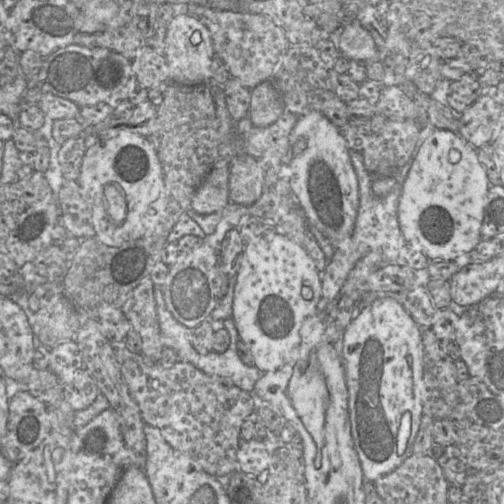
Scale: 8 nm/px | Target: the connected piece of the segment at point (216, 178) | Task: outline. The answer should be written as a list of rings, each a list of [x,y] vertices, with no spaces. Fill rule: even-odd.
[[[217,163],[195,191],[190,208],[198,214],[220,212],[229,200],[230,163]]]

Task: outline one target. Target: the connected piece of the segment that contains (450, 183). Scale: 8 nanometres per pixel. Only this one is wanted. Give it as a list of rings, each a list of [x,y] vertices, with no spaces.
[[[434,129],[428,136],[422,138],[415,151],[411,167],[402,184],[397,217],[401,233],[406,243],[410,243],[415,250],[421,251],[430,261],[454,261],[460,255],[469,254],[481,240],[480,233],[484,216],[484,207],[490,184],[486,170],[478,160],[477,151],[478,150],[468,143],[459,133],[441,129]]]

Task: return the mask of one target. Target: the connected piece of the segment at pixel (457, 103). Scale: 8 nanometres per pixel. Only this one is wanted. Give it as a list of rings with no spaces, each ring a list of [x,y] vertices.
[[[476,73],[465,74],[459,80],[451,81],[447,92],[449,108],[460,116],[486,90]]]

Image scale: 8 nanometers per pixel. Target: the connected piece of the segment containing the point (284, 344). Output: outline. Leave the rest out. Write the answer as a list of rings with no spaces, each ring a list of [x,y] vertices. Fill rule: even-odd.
[[[284,235],[260,236],[246,242],[236,274],[232,319],[261,373],[282,367],[287,355],[300,344],[304,321],[318,313],[322,275],[305,249]],[[303,287],[312,289],[311,300],[302,297]]]

